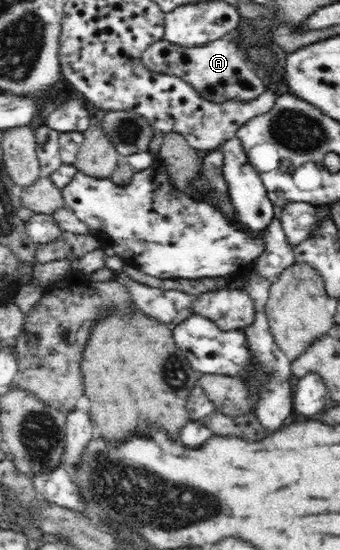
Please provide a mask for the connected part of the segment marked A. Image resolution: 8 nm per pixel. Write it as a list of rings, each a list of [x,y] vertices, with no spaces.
[[[230,36],[201,47],[180,47],[164,39],[157,40],[142,53],[141,61],[144,68],[154,74],[181,77],[198,96],[210,101],[222,102],[230,100],[230,96],[238,96],[238,100],[256,100],[265,90],[263,80]]]

